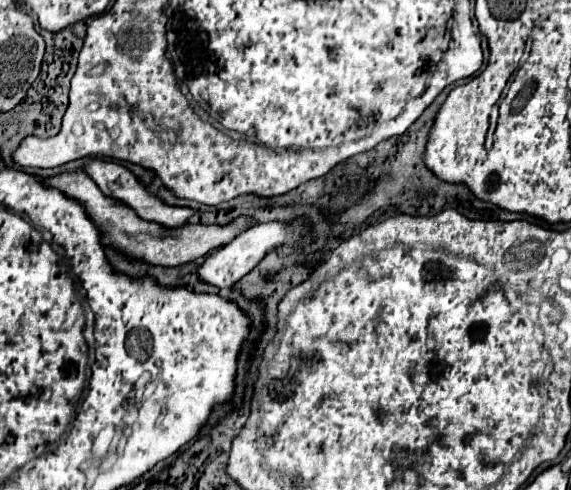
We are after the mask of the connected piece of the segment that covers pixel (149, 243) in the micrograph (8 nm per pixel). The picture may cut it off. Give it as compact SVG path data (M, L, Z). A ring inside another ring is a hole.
M61 172L49 178L43 178L45 186L53 186L55 190L61 190L63 194L69 194L69 198L77 198L85 206L85 212L97 226L101 226L101 238L105 238L105 246L111 246L113 250L125 254L131 260L139 260L153 266L181 266L195 258L205 256L207 252L225 246L231 242L237 234L247 230L251 222L247 218L237 218L235 222L227 226L203 226L203 224L185 224L181 228L163 228L155 222L145 222L137 218L137 214L123 204L117 204L115 200L109 200L103 196L103 192L93 184L85 172Z

